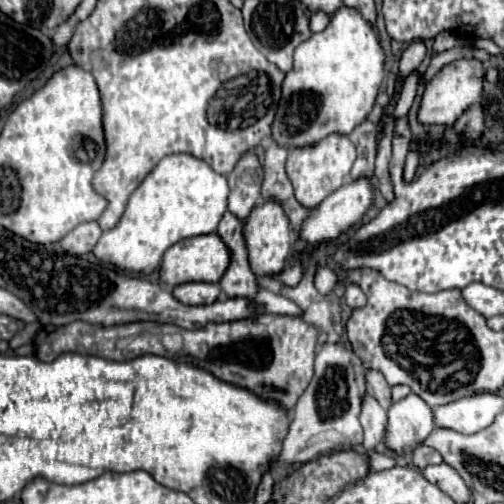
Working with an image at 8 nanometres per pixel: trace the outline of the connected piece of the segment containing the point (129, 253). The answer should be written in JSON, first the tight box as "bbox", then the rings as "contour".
{"bbox":[94,154,228,274],"contour":[[[170,154],[134,190],[120,222],[104,232],[94,246],[98,260],[122,270],[150,274],[160,266],[162,254],[176,242],[200,234],[212,234],[228,206],[226,176],[214,172],[192,154]]]}

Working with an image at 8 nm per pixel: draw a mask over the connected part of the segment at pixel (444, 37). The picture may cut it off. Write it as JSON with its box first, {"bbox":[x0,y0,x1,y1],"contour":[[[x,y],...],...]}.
{"bbox":[432,32,456,56],"contour":[[[442,32],[434,38],[434,44],[432,44],[432,56],[438,54],[438,52],[444,52],[444,50],[450,50],[452,46],[456,46],[456,36],[452,32]]]}

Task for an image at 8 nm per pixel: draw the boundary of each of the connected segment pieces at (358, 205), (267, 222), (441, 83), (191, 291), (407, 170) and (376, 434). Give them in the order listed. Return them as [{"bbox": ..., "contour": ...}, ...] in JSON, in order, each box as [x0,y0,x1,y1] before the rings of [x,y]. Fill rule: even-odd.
[{"bbox":[300,180,374,244],"contour":[[[372,180],[348,182],[340,190],[330,194],[318,208],[314,208],[314,214],[304,220],[300,236],[310,244],[322,244],[322,242],[336,240],[340,236],[340,232],[346,232],[346,228],[352,228],[362,220],[364,212],[372,204],[372,200],[374,200],[374,182]]]},{"bbox":[244,200,292,278],"contour":[[[268,200],[264,206],[256,206],[250,212],[244,224],[244,238],[246,238],[246,250],[250,254],[250,270],[254,270],[258,278],[278,274],[278,270],[282,270],[286,258],[292,252],[292,228],[288,216],[284,214],[282,206],[272,200]]]},{"bbox":[418,58,484,126],"contour":[[[460,58],[452,64],[440,68],[440,72],[426,84],[426,92],[422,96],[422,104],[418,110],[418,120],[428,124],[444,124],[450,126],[456,118],[460,118],[472,104],[484,102],[484,66],[476,58]]]},{"bbox":[172,282,220,304],"contour":[[[190,282],[190,284],[180,284],[172,290],[174,298],[178,298],[182,304],[210,304],[218,298],[220,288],[218,284],[206,284],[206,282]]]},{"bbox":[404,150,418,182],"contour":[[[410,150],[408,156],[406,156],[406,166],[404,166],[404,178],[410,182],[416,174],[416,168],[418,168],[418,152],[416,150]]]},{"bbox":[360,396,388,452],"contour":[[[366,396],[360,412],[360,422],[364,428],[364,448],[370,452],[384,440],[388,414],[372,396]]]}]

